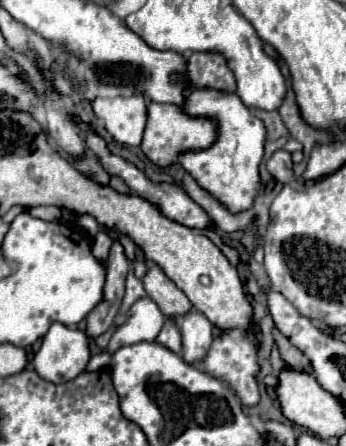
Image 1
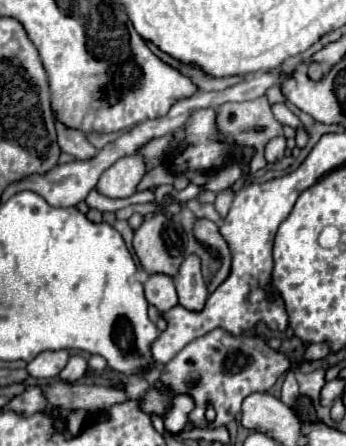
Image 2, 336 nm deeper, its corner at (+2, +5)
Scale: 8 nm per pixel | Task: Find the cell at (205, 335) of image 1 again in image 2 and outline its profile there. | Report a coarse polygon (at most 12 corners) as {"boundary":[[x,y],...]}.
{"boundary":[[197,256],[175,276],[179,304],[201,312],[209,292]]}

